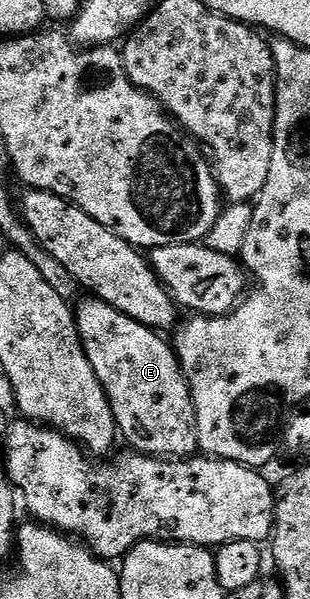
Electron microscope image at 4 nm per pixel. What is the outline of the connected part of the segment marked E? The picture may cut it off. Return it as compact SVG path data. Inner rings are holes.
M97 299L86 300L90 301L79 300L76 305L78 334L88 355L88 363L92 363L92 371L96 371L100 387L104 387L121 440L127 441L131 450L151 457L186 459L197 454L199 448L196 407L190 394L190 384L186 382L182 366L178 364L178 354L174 352L171 342L167 338L165 341L162 338L165 336L149 329L147 325L141 325L136 319L116 311L116 307L108 303Z

